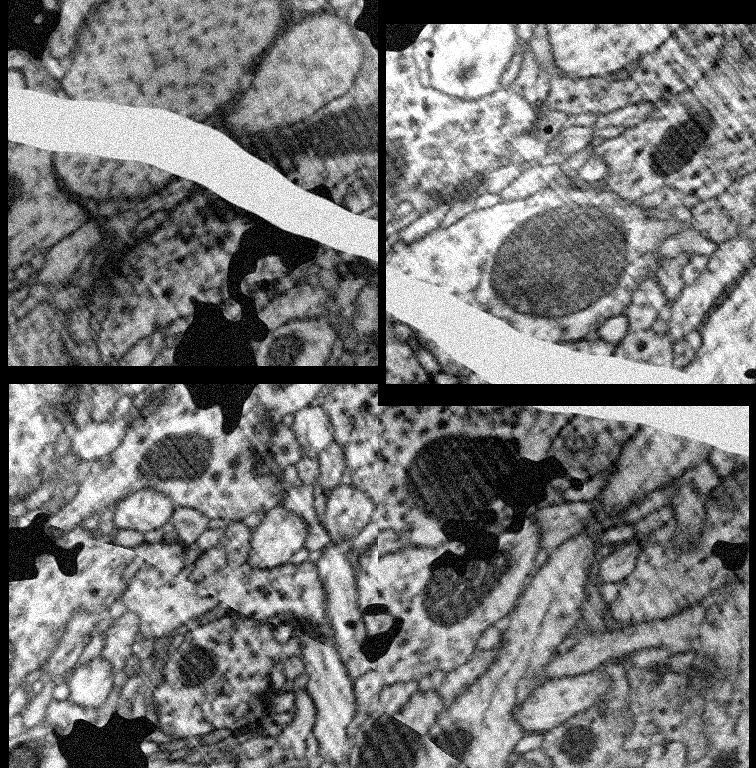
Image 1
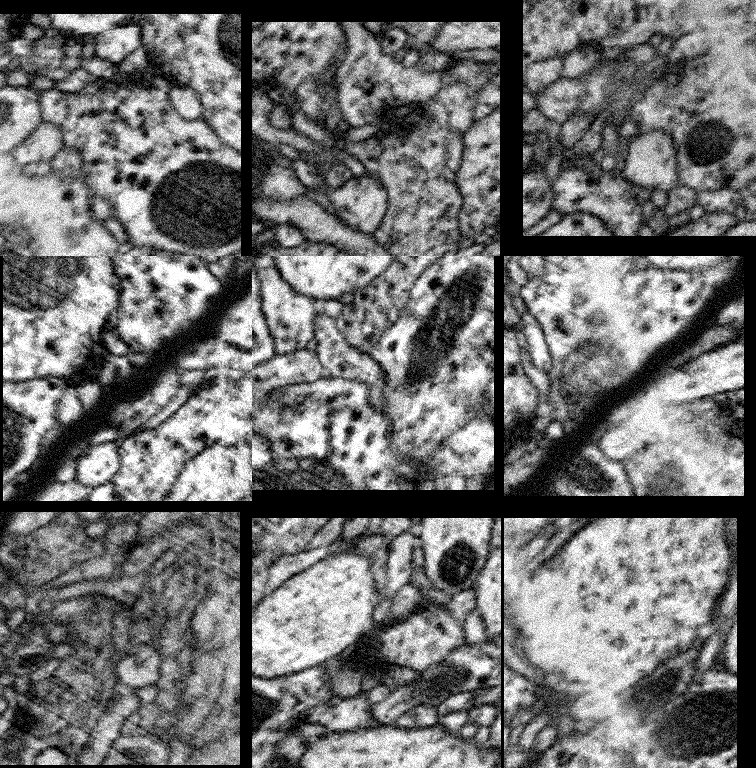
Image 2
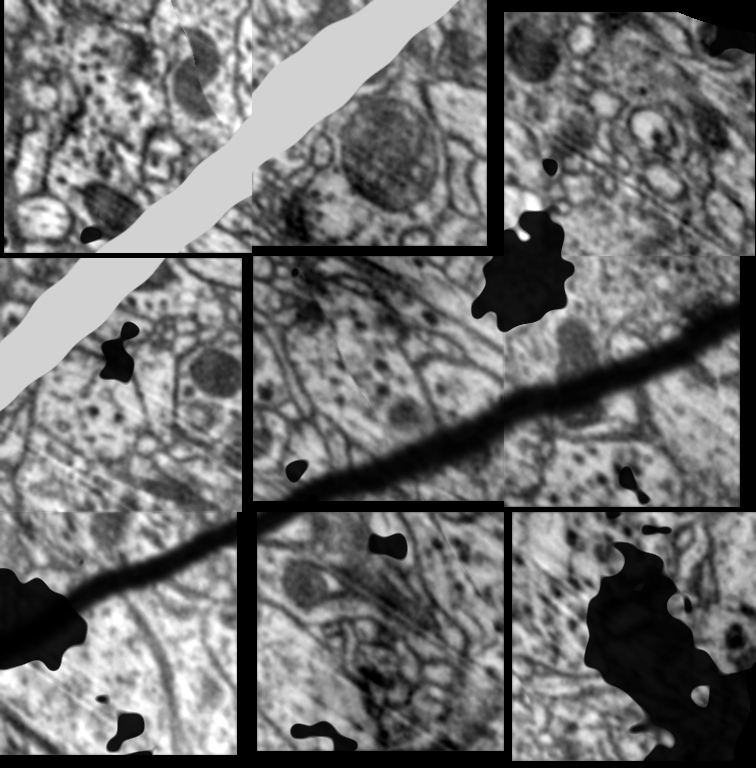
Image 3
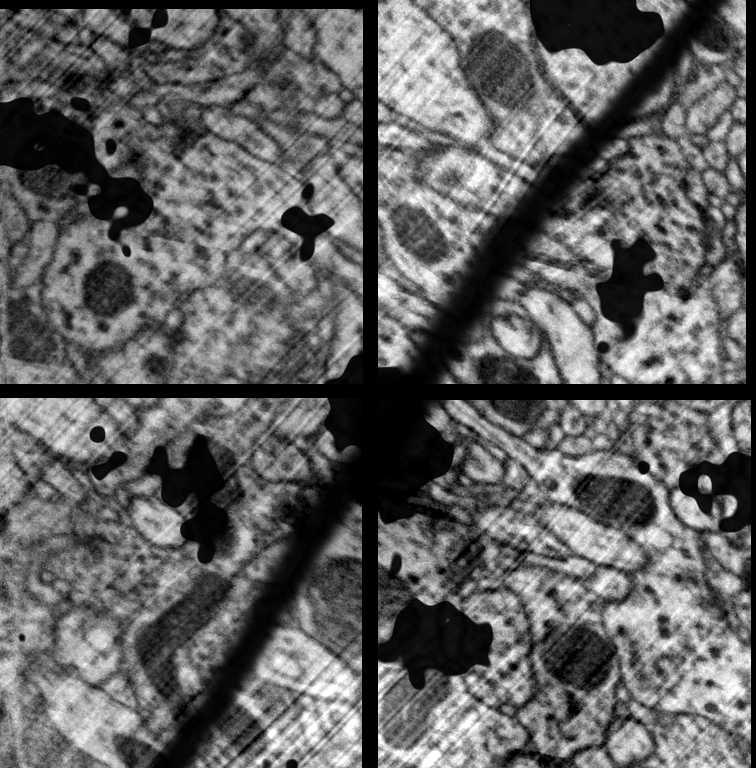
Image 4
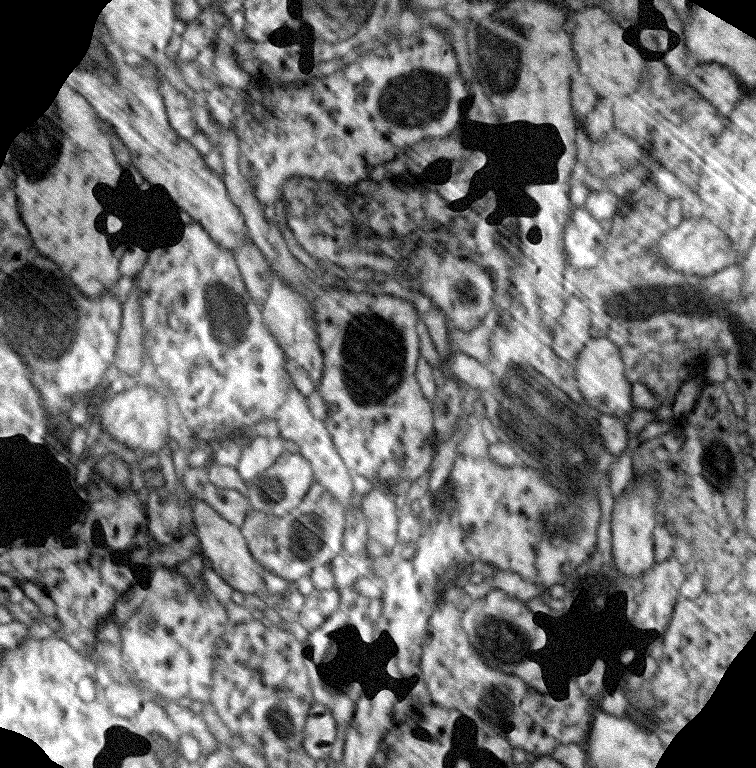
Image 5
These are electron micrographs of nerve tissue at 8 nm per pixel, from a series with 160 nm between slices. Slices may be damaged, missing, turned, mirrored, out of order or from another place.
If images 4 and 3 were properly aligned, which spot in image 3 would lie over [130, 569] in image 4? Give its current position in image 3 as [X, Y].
[663, 302]

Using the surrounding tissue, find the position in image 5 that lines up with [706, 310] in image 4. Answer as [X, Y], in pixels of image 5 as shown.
[144, 658]

